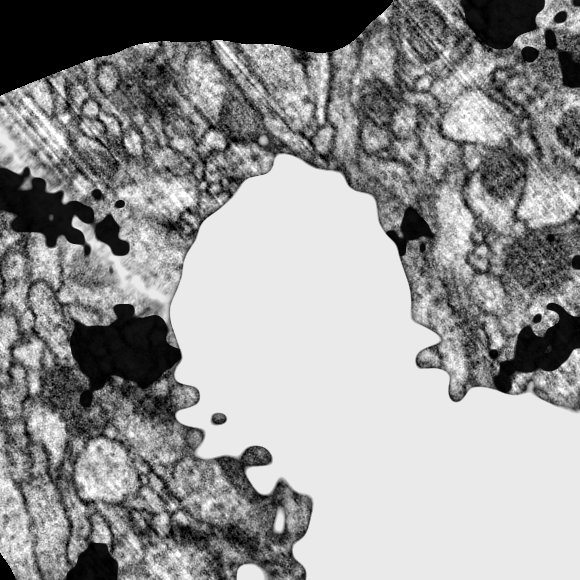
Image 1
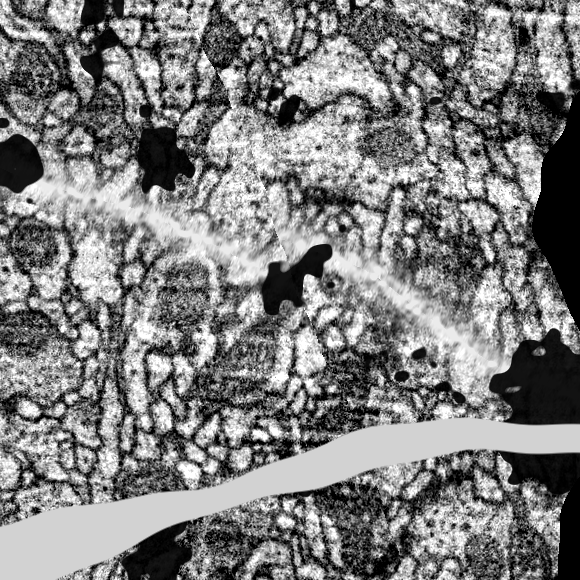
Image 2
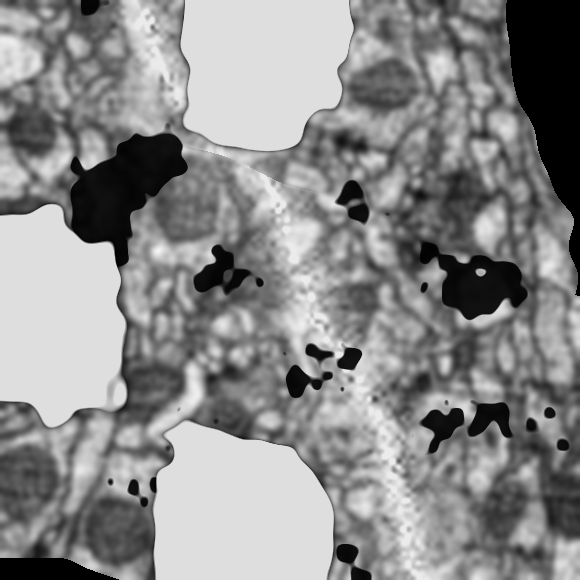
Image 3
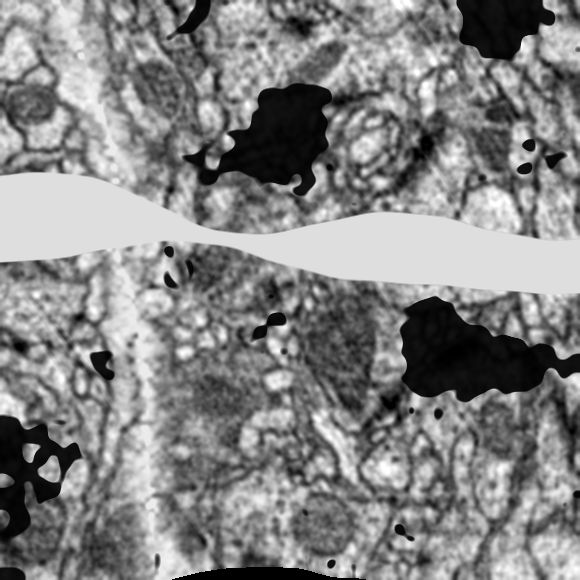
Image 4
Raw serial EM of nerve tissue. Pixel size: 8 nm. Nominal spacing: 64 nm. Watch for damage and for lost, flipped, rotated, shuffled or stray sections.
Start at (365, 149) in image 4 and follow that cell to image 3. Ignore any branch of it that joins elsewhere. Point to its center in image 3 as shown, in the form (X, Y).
(302, 181)

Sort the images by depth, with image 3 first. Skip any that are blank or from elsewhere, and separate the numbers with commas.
3, 1, 2, 4

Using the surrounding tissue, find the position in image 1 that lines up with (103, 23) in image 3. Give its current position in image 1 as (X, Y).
(375, 110)

